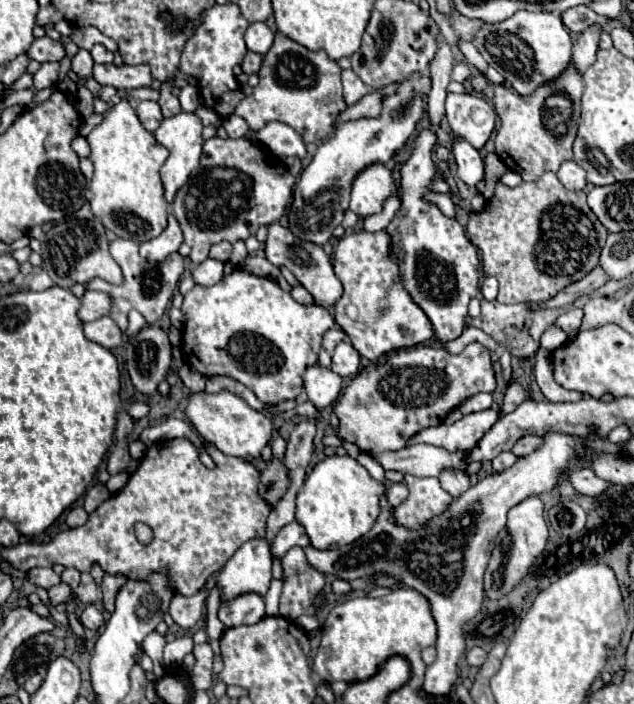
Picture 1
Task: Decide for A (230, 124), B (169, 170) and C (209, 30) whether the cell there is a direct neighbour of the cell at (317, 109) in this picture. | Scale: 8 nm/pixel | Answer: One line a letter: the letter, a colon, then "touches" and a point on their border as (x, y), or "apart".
A: touches (243, 119)
B: apart
C: touches (238, 104)

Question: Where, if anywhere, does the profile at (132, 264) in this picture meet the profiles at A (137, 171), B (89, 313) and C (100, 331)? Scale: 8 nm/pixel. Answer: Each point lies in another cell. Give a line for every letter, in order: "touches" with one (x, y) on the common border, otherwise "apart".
A: touches (126, 238)
B: touches (106, 293)
C: touches (116, 323)

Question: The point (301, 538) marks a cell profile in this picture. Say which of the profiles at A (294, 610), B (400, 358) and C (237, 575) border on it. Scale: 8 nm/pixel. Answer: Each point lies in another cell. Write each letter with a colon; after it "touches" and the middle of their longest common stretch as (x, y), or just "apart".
A: touches (290, 548)
B: apart
C: touches (270, 551)

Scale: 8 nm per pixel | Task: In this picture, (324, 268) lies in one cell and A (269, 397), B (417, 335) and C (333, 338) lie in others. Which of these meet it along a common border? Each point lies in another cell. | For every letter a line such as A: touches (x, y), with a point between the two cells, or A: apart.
A: touches (320, 305)
B: touches (337, 278)
C: apart

